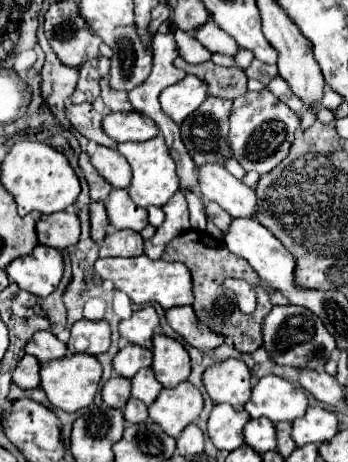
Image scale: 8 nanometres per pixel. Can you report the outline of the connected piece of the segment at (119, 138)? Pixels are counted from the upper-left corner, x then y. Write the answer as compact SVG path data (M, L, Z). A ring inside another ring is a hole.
M136 110L112 112L112 114L104 116L102 128L116 142L130 142L130 140L144 142L144 140L158 136L158 132L160 132L156 128L156 122L152 122L152 118L146 118L144 114L140 114Z

